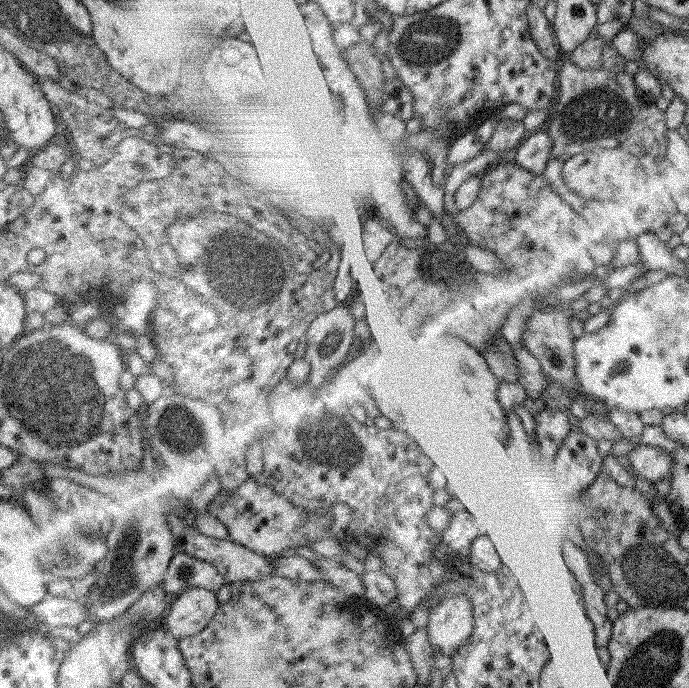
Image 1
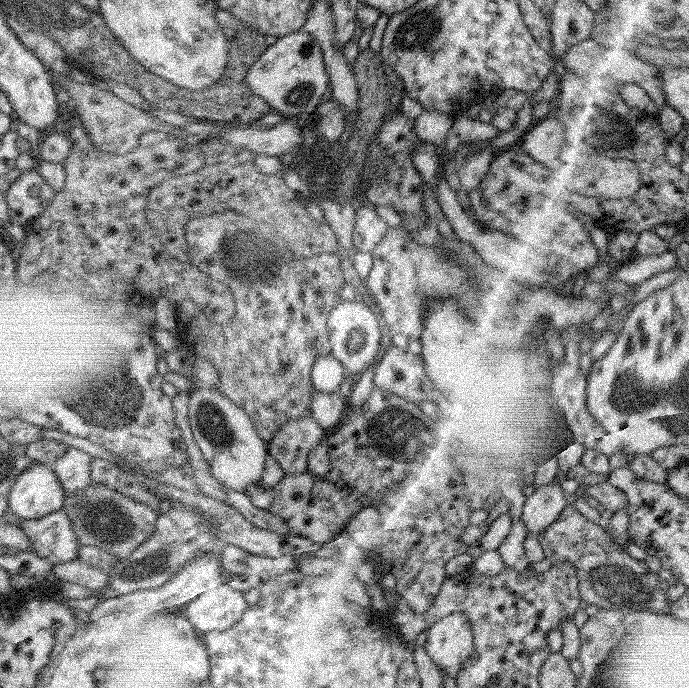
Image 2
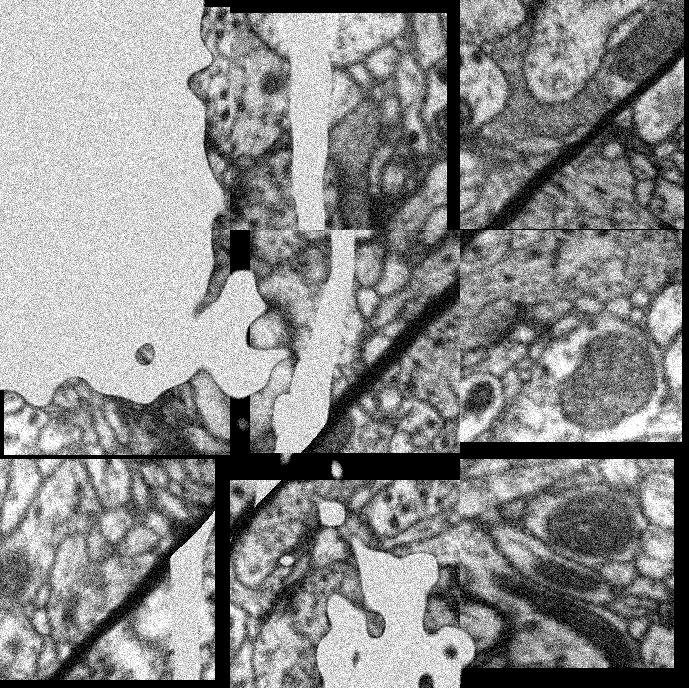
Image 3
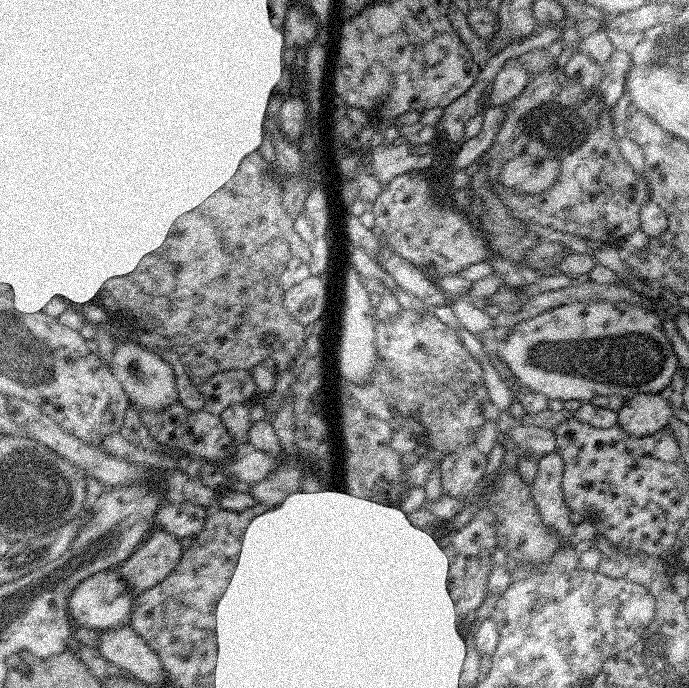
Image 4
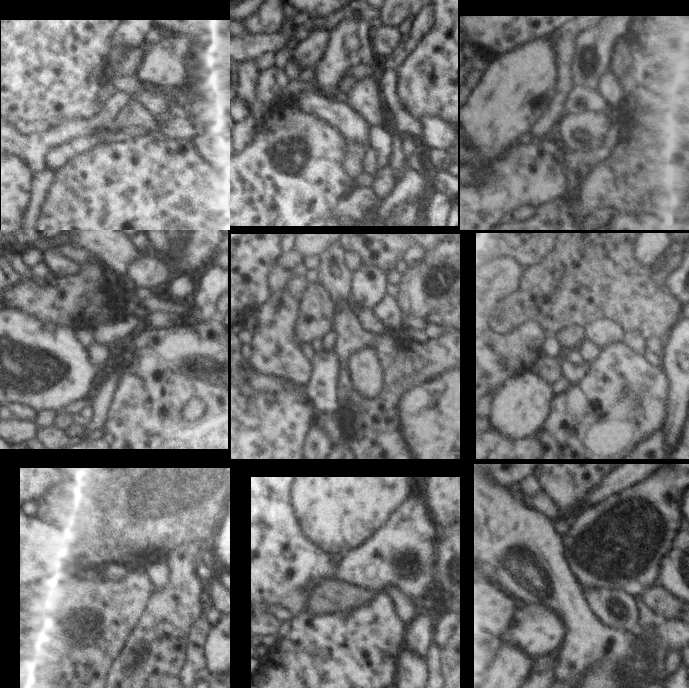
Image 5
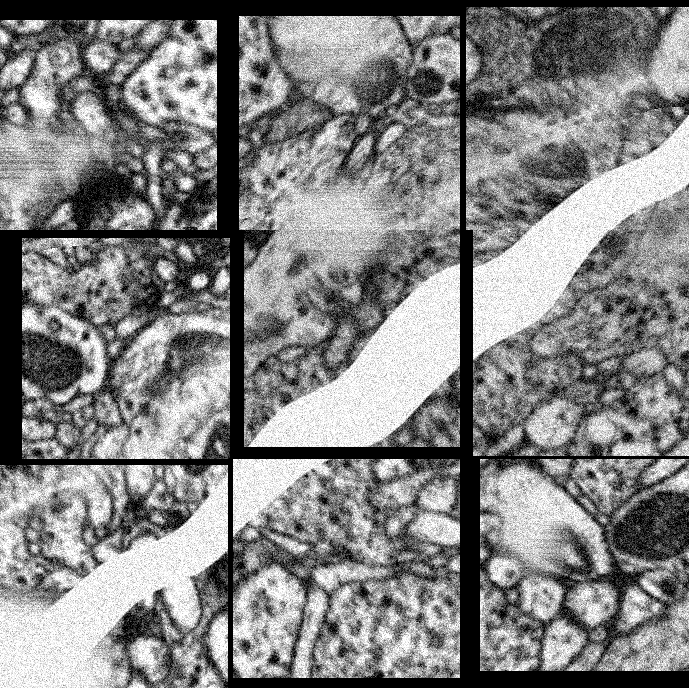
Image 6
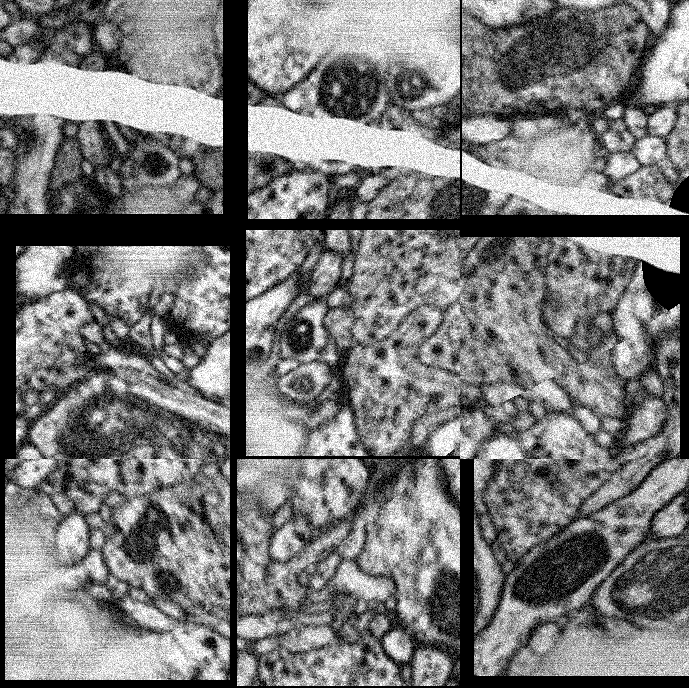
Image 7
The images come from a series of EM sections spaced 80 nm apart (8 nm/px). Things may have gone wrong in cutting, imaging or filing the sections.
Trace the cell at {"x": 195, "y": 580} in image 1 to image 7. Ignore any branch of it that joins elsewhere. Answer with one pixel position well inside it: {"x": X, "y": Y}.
{"x": 398, "y": 645}

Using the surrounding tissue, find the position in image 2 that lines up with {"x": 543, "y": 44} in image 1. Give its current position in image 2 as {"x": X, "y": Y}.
{"x": 535, "y": 35}

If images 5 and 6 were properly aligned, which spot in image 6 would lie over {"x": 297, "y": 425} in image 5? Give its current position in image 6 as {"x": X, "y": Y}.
{"x": 121, "y": 661}

